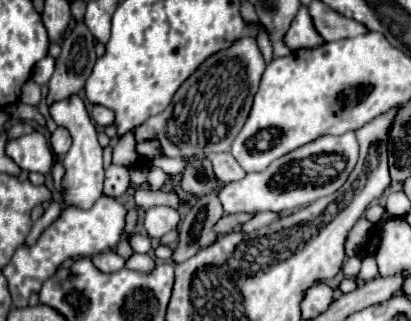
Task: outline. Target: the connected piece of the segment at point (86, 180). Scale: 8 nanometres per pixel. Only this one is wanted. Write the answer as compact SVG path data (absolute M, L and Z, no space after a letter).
M70 96L58 104L50 106L50 114L58 126L64 126L72 134L72 146L62 156L64 178L62 178L62 198L66 206L88 210L94 202L102 196L102 182L104 182L104 168L102 168L102 146L98 144L94 122L88 116L84 102L80 96Z

